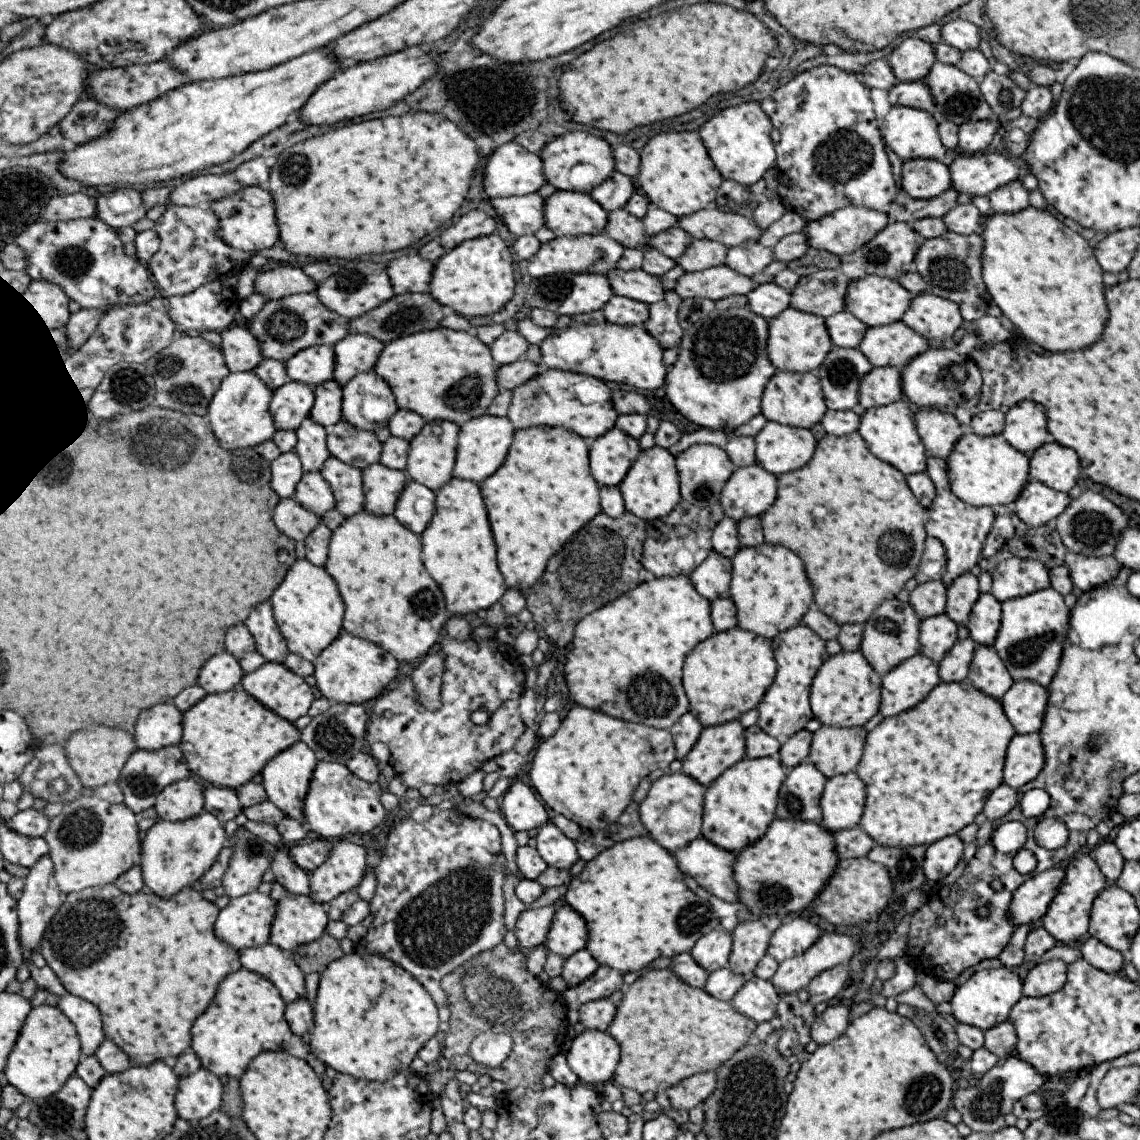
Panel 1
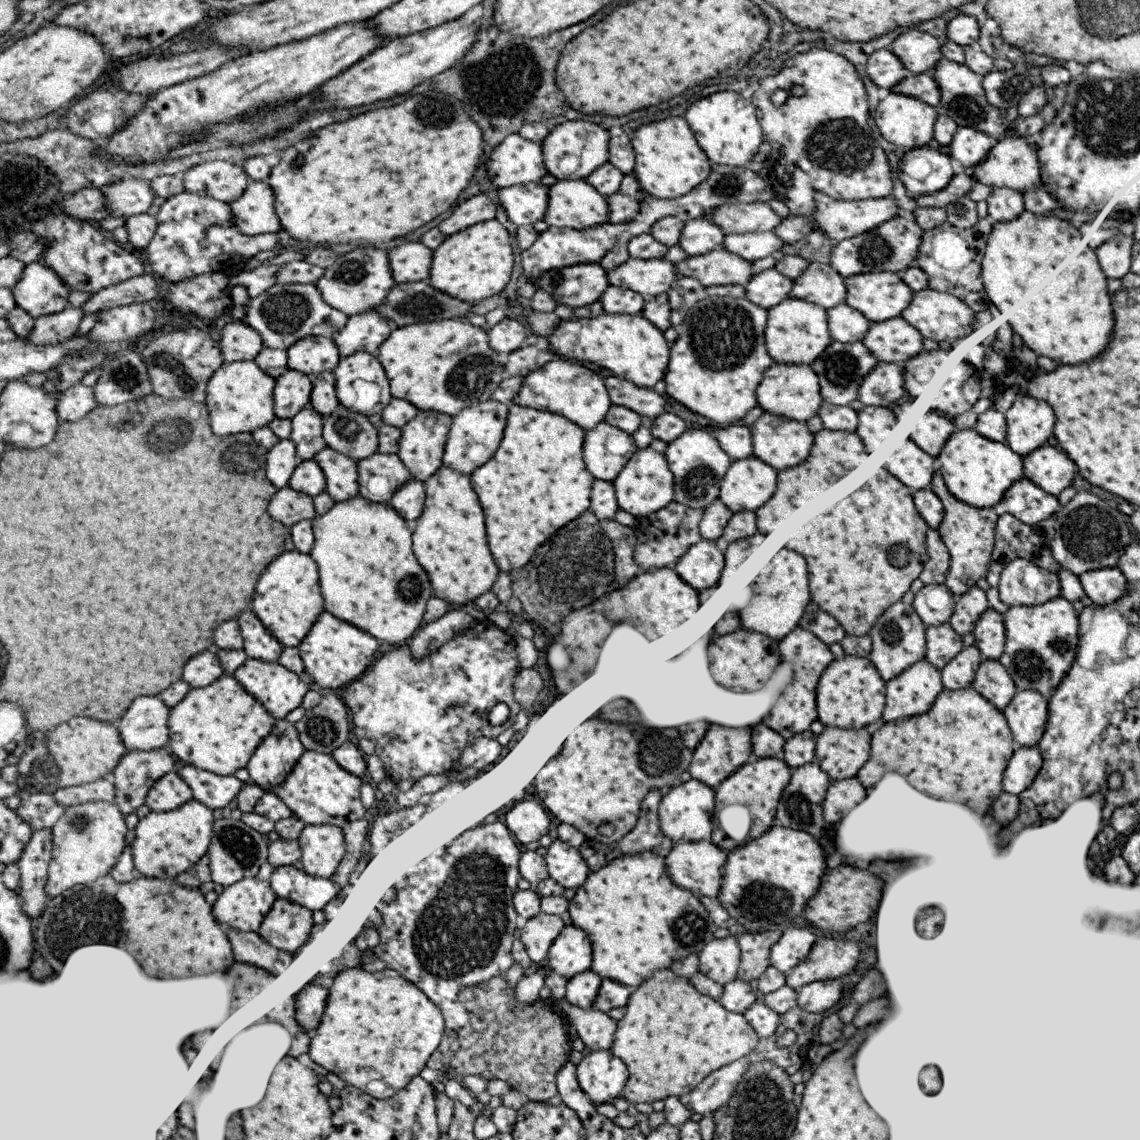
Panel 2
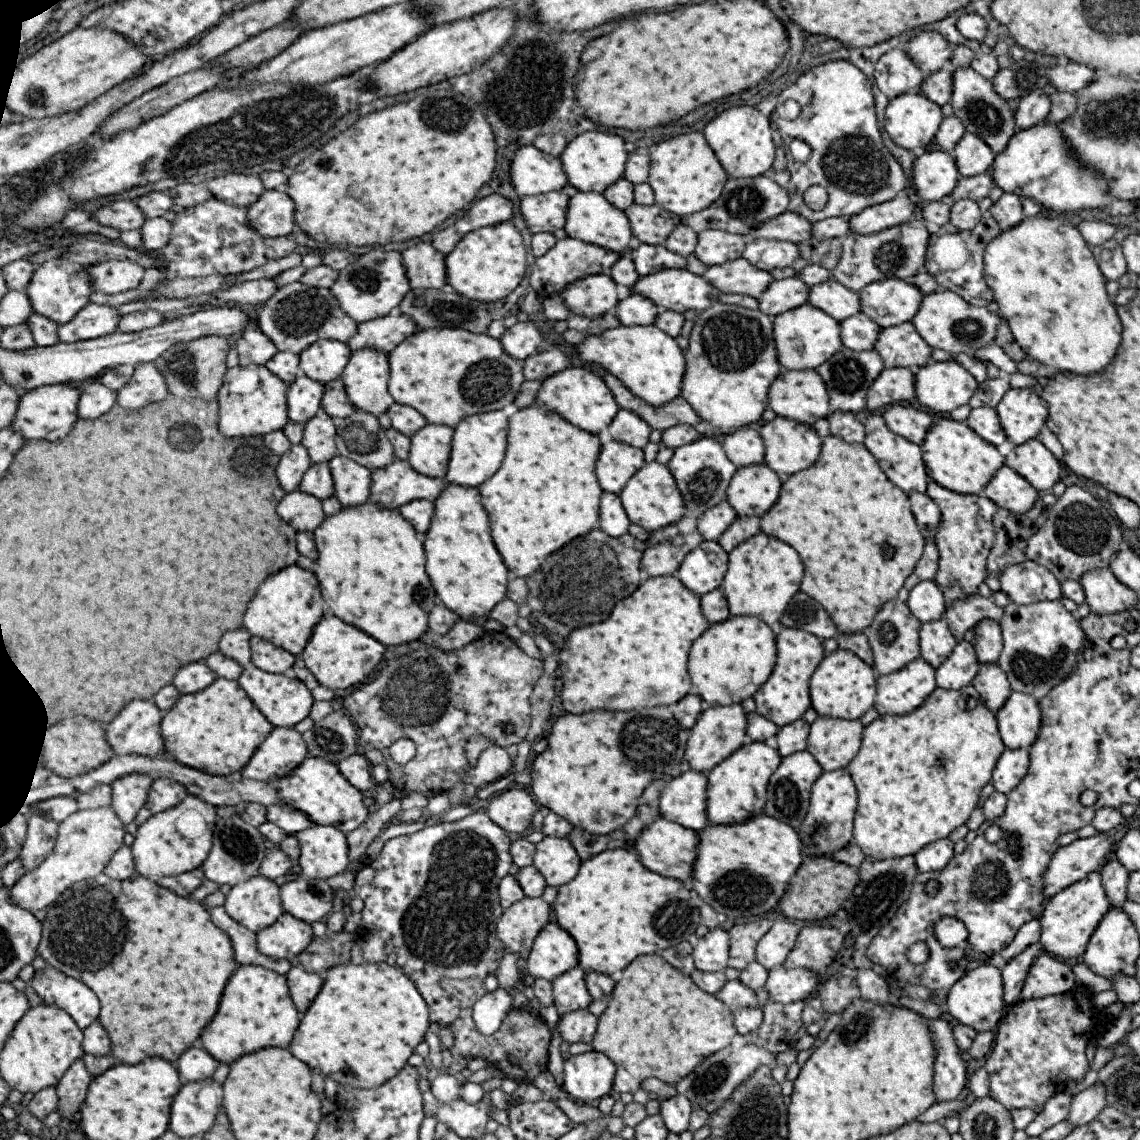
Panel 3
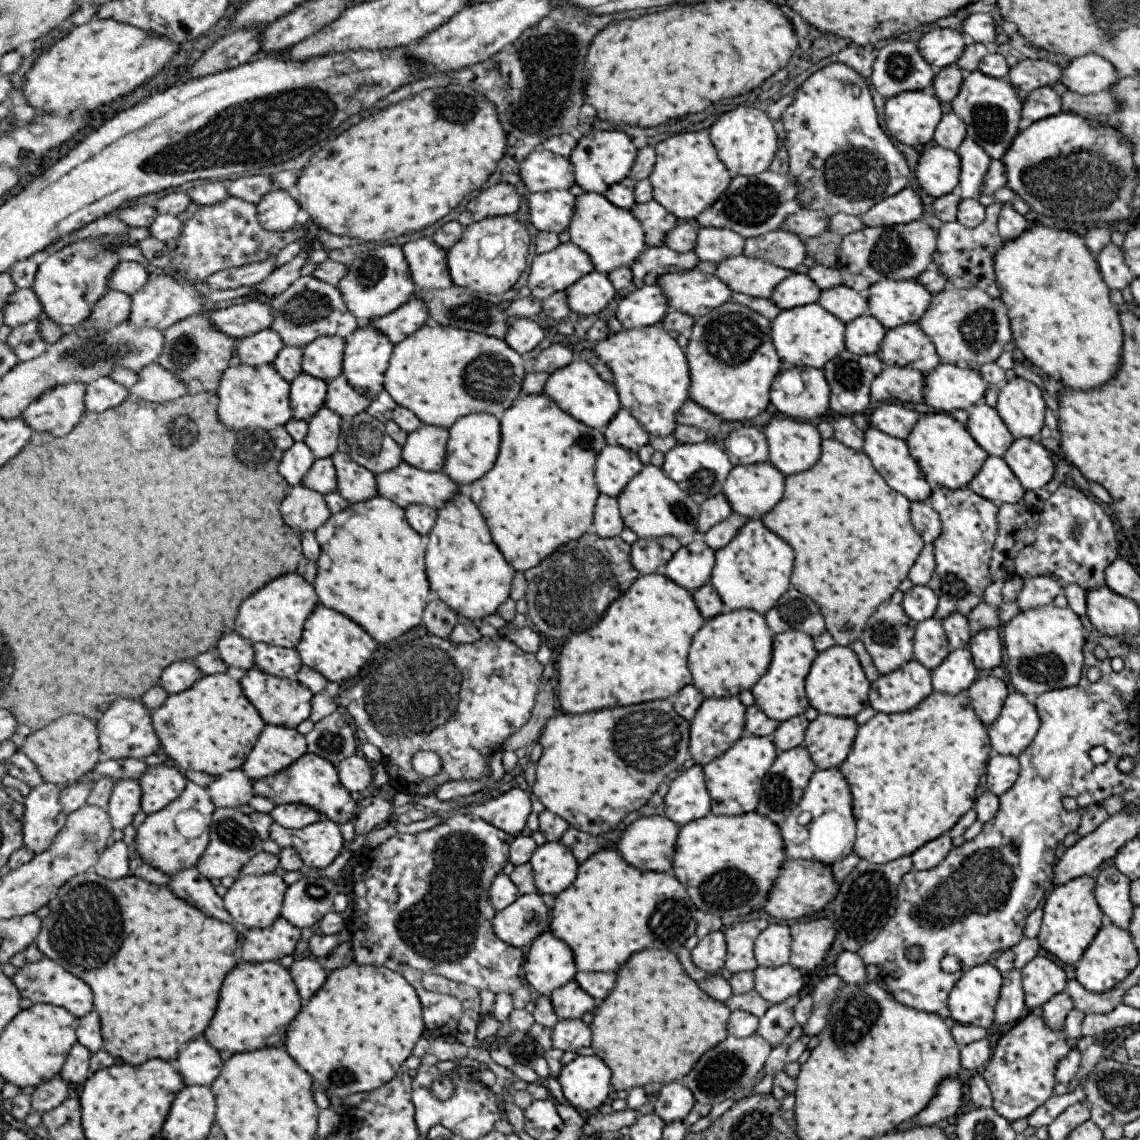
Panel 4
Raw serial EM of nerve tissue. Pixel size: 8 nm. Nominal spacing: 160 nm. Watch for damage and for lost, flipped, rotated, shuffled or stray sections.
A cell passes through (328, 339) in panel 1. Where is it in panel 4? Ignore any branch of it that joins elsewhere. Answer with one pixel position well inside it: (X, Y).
(311, 309)

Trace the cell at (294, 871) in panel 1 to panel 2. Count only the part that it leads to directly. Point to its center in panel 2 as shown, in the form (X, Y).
(291, 884)

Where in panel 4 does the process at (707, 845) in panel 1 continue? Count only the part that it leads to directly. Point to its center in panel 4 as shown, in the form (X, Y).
(649, 844)

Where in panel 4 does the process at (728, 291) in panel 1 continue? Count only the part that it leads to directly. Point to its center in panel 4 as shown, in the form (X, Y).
(742, 275)

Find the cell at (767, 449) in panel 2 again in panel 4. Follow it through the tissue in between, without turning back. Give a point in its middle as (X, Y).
(794, 446)

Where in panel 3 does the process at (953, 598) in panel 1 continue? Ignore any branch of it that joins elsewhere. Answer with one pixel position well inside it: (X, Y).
(961, 615)

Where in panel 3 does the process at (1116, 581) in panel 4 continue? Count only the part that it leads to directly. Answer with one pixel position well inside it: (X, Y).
(1126, 566)

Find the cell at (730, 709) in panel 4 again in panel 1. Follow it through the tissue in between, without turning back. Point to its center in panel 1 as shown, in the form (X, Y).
(718, 748)

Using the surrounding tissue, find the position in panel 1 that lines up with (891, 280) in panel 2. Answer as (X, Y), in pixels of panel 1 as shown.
(896, 285)

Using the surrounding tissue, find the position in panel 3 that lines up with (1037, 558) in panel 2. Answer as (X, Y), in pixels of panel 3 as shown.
(1034, 554)

